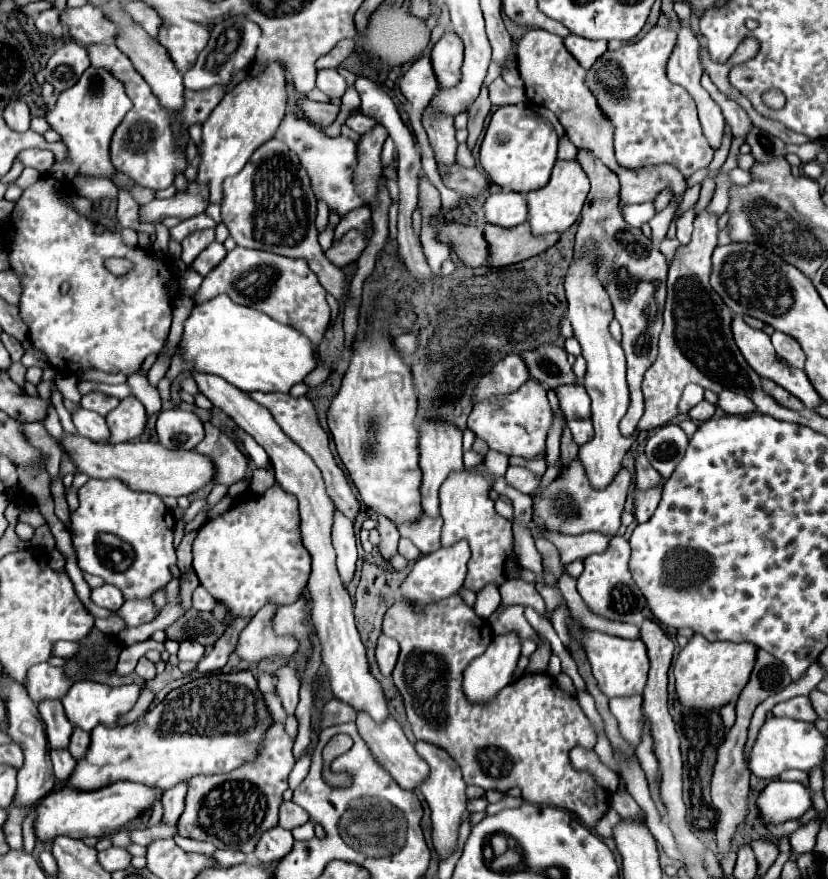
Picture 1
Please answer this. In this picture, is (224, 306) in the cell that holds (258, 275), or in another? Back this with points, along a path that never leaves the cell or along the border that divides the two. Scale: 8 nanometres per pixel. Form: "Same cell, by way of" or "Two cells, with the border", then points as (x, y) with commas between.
Two cells, with the border (197, 304), (212, 300), (221, 294), (227, 294), (233, 302), (261, 311)

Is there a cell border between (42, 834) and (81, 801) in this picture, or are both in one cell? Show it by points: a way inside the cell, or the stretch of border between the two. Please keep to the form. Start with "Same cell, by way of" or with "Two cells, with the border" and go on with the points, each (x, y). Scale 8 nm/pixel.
Same cell, by way of (61, 816)

